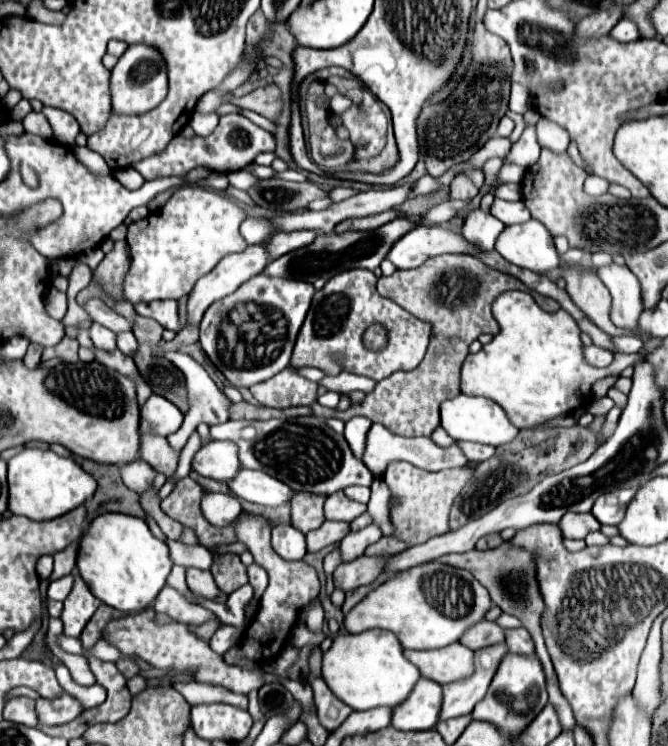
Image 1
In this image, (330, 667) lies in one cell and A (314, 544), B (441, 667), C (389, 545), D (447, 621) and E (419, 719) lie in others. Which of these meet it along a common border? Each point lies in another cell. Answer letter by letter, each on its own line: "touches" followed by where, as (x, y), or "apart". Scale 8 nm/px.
A: apart
B: touches (412, 663)
C: apart
D: touches (383, 629)
E: touches (408, 695)

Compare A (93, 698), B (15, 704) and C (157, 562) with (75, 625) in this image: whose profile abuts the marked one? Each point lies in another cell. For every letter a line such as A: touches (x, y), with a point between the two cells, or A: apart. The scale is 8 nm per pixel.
A: apart
B: apart
C: touches (88, 586)

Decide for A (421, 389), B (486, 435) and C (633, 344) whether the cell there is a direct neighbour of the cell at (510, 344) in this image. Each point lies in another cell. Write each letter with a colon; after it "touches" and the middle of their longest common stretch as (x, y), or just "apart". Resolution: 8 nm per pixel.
A: touches (491, 306)
B: touches (496, 404)
C: touches (629, 353)

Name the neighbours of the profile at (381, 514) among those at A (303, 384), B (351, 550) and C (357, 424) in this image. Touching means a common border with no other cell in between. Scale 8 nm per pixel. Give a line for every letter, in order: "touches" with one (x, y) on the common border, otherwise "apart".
A: apart
B: touches (379, 527)
C: apart

